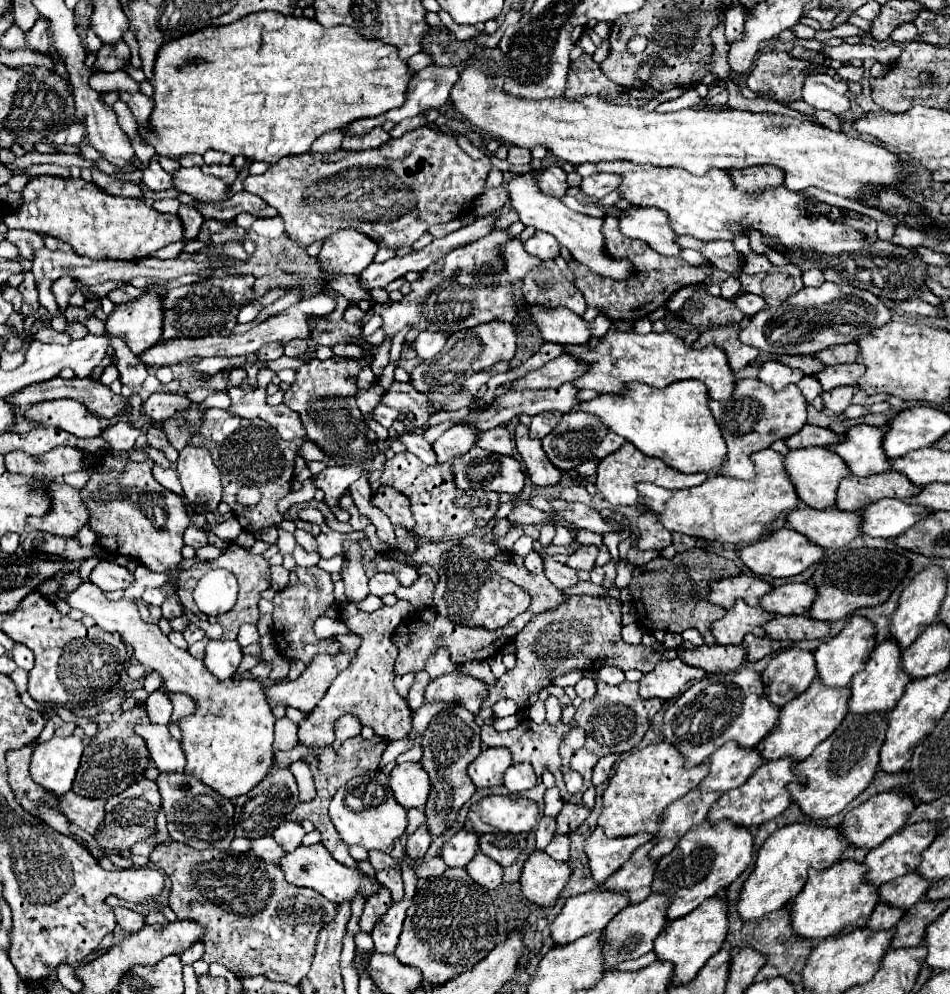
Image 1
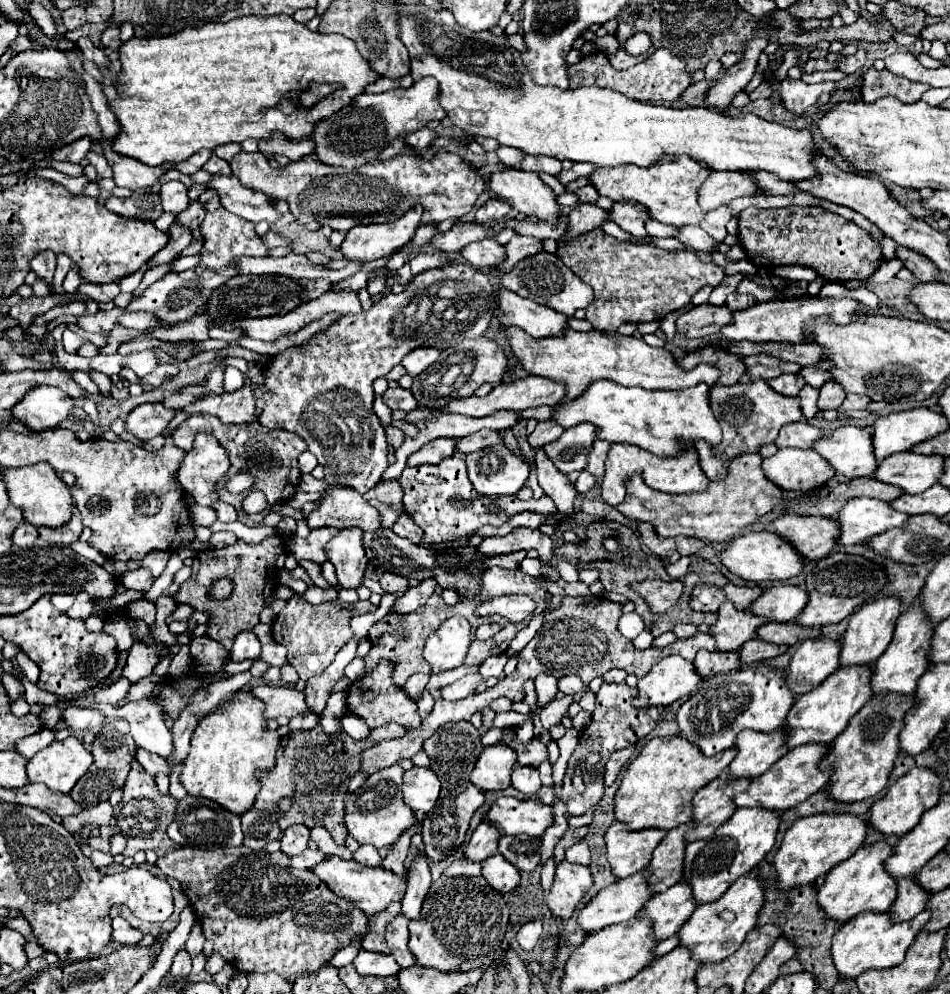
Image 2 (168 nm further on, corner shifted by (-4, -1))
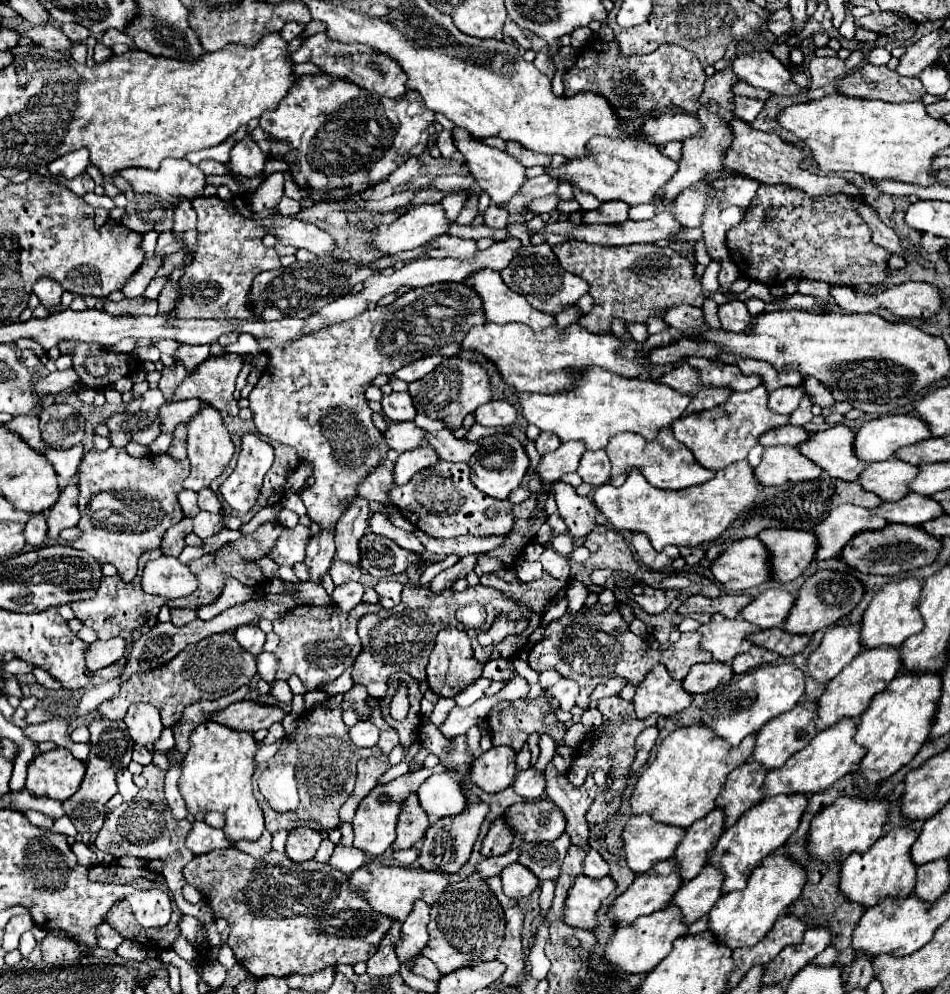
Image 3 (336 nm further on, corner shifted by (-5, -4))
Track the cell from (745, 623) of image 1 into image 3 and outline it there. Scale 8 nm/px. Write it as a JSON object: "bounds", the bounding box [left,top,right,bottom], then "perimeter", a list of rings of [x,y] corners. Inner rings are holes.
{"bounds":[700,614,760,662],"perimeter":[[[714,614],[712,622],[702,626],[702,640],[700,648],[712,652],[714,660],[718,662],[732,662],[734,656],[750,650],[754,644],[750,644],[748,634],[758,632],[760,626],[754,626],[746,620],[730,620],[722,614]]]}

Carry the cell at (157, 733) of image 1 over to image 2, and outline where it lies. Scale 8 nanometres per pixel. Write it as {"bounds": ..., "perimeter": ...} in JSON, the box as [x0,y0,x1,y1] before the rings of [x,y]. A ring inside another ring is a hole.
{"bounds":[117,697,171,759],"perimeter":[[[153,697],[123,705],[117,709],[117,717],[131,725],[131,737],[135,739],[137,747],[157,753],[165,759],[171,755],[171,731],[163,721],[161,707],[153,703]]]}

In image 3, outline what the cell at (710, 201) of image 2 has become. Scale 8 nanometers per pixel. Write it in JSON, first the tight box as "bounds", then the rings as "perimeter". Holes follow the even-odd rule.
{"bounds":[674,182,710,228],"perimeter":[[[696,182],[694,186],[688,186],[686,190],[682,190],[682,194],[678,194],[676,198],[676,208],[674,208],[676,220],[686,228],[700,226],[702,210],[706,206],[708,194],[710,194],[708,182]]]}

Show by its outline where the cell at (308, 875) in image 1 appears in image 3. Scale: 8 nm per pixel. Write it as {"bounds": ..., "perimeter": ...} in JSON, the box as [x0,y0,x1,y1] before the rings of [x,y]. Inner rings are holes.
{"bounds":[348,864,448,922],"perimeter":[[[364,864],[362,868],[354,870],[354,874],[348,874],[350,880],[350,890],[362,898],[368,900],[368,904],[378,912],[386,914],[394,920],[404,922],[406,916],[412,910],[412,904],[422,898],[426,904],[432,904],[448,886],[448,876],[440,872],[426,872],[422,868],[398,868],[398,866],[384,866],[384,864]]]}

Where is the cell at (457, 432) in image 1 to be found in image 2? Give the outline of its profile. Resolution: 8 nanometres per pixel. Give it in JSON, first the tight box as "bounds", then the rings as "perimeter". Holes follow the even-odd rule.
{"bounds":[407,439,455,467],"perimeter":[[[435,439],[433,443],[427,443],[427,445],[421,447],[419,451],[415,451],[415,453],[407,459],[407,465],[409,465],[409,467],[417,467],[417,465],[437,465],[437,463],[441,463],[445,457],[455,455],[453,443],[455,443],[455,439]]]}

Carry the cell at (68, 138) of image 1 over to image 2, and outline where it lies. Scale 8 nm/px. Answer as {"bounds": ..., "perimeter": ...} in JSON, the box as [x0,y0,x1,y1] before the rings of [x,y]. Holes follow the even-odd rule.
{"bounds":[53,137,91,163],"perimeter":[[[83,137],[83,139],[77,139],[73,141],[71,145],[65,145],[57,151],[53,151],[53,159],[55,161],[67,161],[67,163],[81,163],[87,155],[87,151],[91,149],[91,139],[89,137]]]}

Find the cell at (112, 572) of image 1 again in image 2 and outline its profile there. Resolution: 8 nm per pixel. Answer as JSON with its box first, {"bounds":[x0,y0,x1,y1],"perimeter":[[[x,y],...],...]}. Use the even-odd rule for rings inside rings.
{"bounds":[121,567,153,591],"perimeter":[[[139,567],[137,571],[127,571],[123,577],[121,577],[121,583],[127,587],[127,589],[135,589],[135,591],[149,591],[151,585],[153,585],[153,575],[149,569],[145,567]]]}

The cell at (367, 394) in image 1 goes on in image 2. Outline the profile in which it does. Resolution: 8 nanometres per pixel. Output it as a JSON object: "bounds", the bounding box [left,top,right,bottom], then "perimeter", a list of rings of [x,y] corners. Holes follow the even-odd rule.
{"bounds":[381,387,417,413],"perimeter":[[[389,387],[383,395],[381,395],[383,403],[389,407],[389,409],[401,409],[405,413],[411,413],[417,409],[417,401],[415,397],[411,395],[409,389],[403,389],[403,387]]]}

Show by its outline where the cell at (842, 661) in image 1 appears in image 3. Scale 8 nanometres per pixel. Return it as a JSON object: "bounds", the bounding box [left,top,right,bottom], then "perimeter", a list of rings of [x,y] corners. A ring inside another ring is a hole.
{"bounds":[860,578,924,648],"perimeter":[[[904,578],[902,582],[892,582],[886,584],[870,602],[866,608],[862,622],[860,622],[860,638],[862,638],[862,648],[880,648],[880,646],[892,646],[898,648],[910,634],[918,634],[922,630],[924,622],[918,614],[918,598],[920,598],[922,584],[916,578]]]}

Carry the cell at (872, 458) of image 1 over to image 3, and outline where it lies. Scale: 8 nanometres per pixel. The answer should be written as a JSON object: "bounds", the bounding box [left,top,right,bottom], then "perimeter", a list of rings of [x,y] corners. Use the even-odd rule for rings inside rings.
{"bounds":[798,424,866,482],"perimeter":[[[836,424],[824,432],[812,434],[798,450],[832,478],[854,482],[866,468],[866,462],[854,454],[854,438],[856,434],[848,426]]]}

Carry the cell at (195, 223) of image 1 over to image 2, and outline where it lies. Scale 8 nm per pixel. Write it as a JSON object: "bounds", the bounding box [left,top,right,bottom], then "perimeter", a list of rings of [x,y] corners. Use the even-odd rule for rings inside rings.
{"bounds":[149,223,191,267],"perimeter":[[[173,223],[171,229],[169,229],[169,241],[167,241],[167,245],[151,257],[149,267],[173,261],[189,243],[191,243],[191,231],[185,229],[185,227],[181,227],[181,225],[177,225],[177,223]]]}

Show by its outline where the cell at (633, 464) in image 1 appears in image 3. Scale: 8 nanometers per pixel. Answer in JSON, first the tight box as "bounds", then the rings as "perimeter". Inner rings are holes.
{"bounds":[606,428,714,490],"perimeter":[[[664,428],[654,442],[644,442],[642,436],[632,434],[632,432],[618,434],[618,436],[610,438],[610,442],[606,446],[606,454],[612,464],[610,484],[616,488],[624,484],[624,480],[632,468],[638,468],[654,488],[662,488],[662,490],[682,490],[682,488],[704,484],[714,478],[714,472],[702,468],[694,460],[692,452],[672,436],[670,428]]]}

